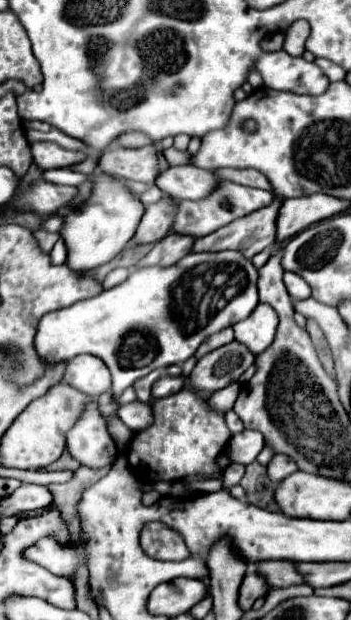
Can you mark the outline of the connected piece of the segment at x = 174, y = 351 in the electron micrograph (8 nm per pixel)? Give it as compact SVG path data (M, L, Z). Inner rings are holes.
M190 252L186 258L182 258L170 268L134 270L122 284L104 290L98 296L80 300L68 308L46 314L38 324L36 350L48 362L64 362L78 354L94 354L102 358L112 372L112 396L114 400L118 400L120 394L128 386L132 386L134 380L146 376L156 368L186 362L190 356L194 356L196 348L208 336L220 332L222 328L234 326L236 322L246 318L258 306L256 280L258 272L254 264L240 252Z

